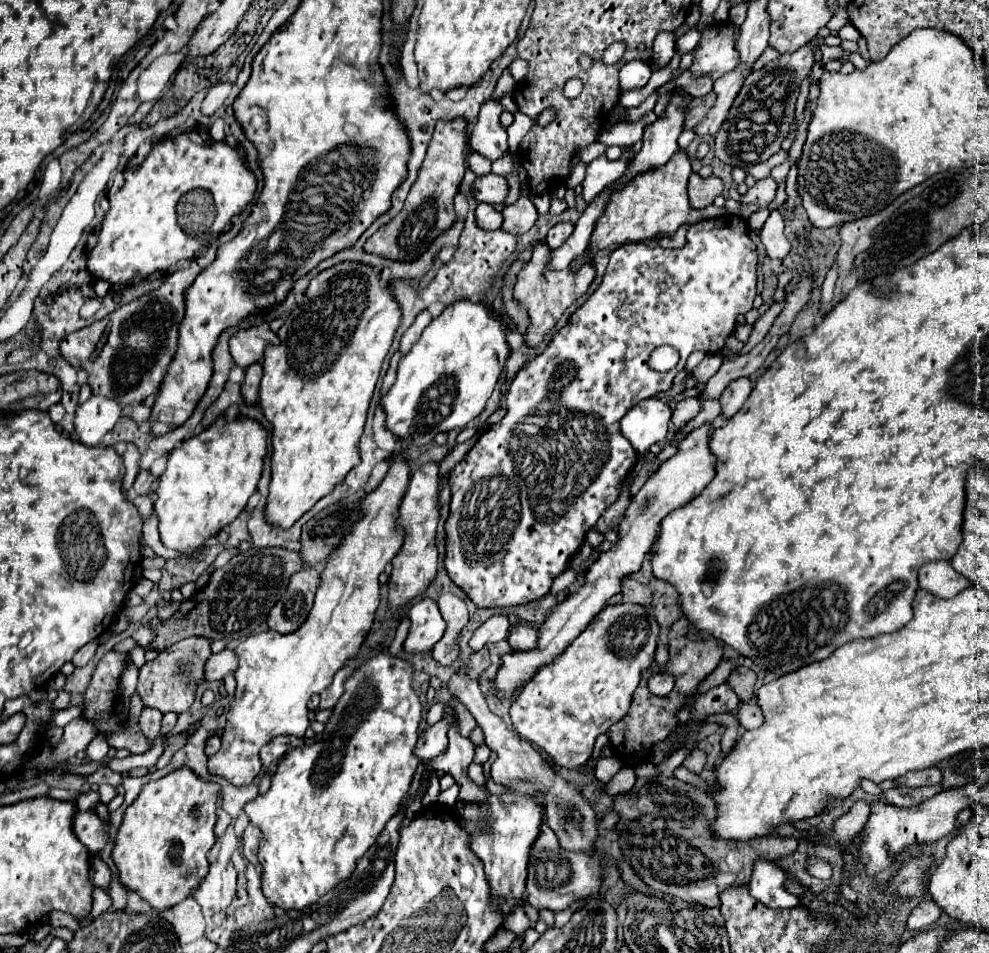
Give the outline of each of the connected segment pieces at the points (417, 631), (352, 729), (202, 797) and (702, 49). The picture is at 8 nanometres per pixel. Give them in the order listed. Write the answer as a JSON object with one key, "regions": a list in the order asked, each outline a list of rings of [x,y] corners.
{"regions":[[[[430,597],[418,601],[410,609],[410,633],[404,641],[406,651],[428,651],[432,649],[446,629],[442,613],[438,613],[438,603]]],[[[374,655],[370,659],[366,659],[360,667],[356,667],[352,671],[352,675],[346,677],[344,681],[344,693],[342,697],[338,699],[338,703],[334,705],[332,709],[332,715],[330,719],[326,721],[326,729],[324,729],[324,737],[322,741],[318,741],[316,745],[302,745],[302,747],[290,747],[284,757],[278,761],[278,767],[276,767],[276,773],[272,777],[272,787],[266,795],[260,795],[256,797],[254,801],[250,801],[244,811],[246,815],[250,817],[250,823],[260,827],[262,835],[264,835],[264,843],[260,845],[260,863],[264,867],[264,873],[262,873],[262,889],[264,889],[264,895],[268,897],[268,901],[272,905],[280,905],[284,909],[304,909],[306,905],[312,905],[318,897],[322,897],[324,893],[328,893],[334,885],[338,885],[340,881],[348,879],[356,867],[356,861],[374,845],[374,841],[378,839],[380,831],[384,829],[384,825],[398,813],[398,805],[400,801],[406,797],[406,791],[410,787],[410,781],[412,781],[412,775],[416,773],[418,765],[420,765],[420,759],[414,755],[414,745],[416,745],[416,739],[418,739],[418,723],[420,723],[420,711],[422,711],[422,705],[420,705],[420,699],[416,695],[416,691],[412,689],[412,679],[416,675],[416,669],[410,661],[406,659],[400,659],[400,657],[392,657],[392,655]]],[[[182,765],[182,769],[176,769],[158,781],[148,781],[142,787],[138,799],[126,809],[122,827],[116,837],[116,847],[112,851],[112,857],[120,869],[120,881],[128,889],[138,891],[140,897],[146,899],[158,911],[170,909],[180,901],[184,901],[208,873],[208,851],[216,843],[214,825],[218,819],[216,809],[220,795],[222,795],[220,785],[200,779],[186,765]]],[[[732,23],[714,27],[710,25],[696,49],[694,61],[692,61],[692,75],[710,75],[712,79],[718,79],[730,69],[738,67],[738,49],[736,49],[736,39],[738,39],[738,27]]]]}

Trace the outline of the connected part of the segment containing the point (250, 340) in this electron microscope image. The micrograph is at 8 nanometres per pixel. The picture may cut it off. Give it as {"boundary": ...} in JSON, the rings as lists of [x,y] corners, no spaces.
{"boundary":[[[268,323],[236,331],[230,337],[230,353],[234,363],[246,369],[248,365],[260,361],[268,343],[278,343],[278,337],[270,331]]]}

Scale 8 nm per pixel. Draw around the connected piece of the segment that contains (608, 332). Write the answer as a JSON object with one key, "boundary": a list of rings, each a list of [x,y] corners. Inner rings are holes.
{"boundary":[[[722,215],[716,219],[706,219],[700,223],[690,225],[686,233],[686,245],[680,249],[662,249],[658,245],[620,245],[610,253],[610,263],[604,273],[602,283],[598,289],[572,313],[568,325],[564,325],[554,339],[548,343],[548,347],[536,355],[530,363],[526,363],[514,381],[510,383],[506,391],[506,417],[490,425],[476,445],[468,451],[468,455],[452,469],[450,473],[450,485],[452,485],[452,503],[450,503],[450,517],[446,521],[446,571],[450,579],[464,589],[464,593],[478,605],[478,607],[516,607],[530,601],[542,599],[554,579],[564,573],[570,565],[570,559],[580,551],[586,533],[596,527],[596,521],[602,517],[602,513],[616,503],[620,495],[620,485],[626,481],[626,477],[632,473],[638,453],[630,445],[630,441],[620,431],[620,419],[642,399],[654,397],[660,391],[668,391],[672,387],[672,379],[678,371],[684,369],[686,359],[692,351],[704,351],[704,353],[720,353],[726,339],[732,335],[736,327],[736,317],[740,313],[748,313],[752,309],[752,301],[756,297],[756,245],[750,241],[748,223],[738,215]],[[670,345],[680,353],[680,361],[672,371],[660,373],[648,367],[650,353],[656,347]]]}

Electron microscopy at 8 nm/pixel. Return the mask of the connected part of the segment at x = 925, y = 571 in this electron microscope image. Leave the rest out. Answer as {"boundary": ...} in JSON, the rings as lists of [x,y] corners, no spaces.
{"boundary":[[[928,561],[918,569],[920,589],[932,591],[938,597],[954,597],[970,585],[970,581],[956,573],[948,561]]]}

